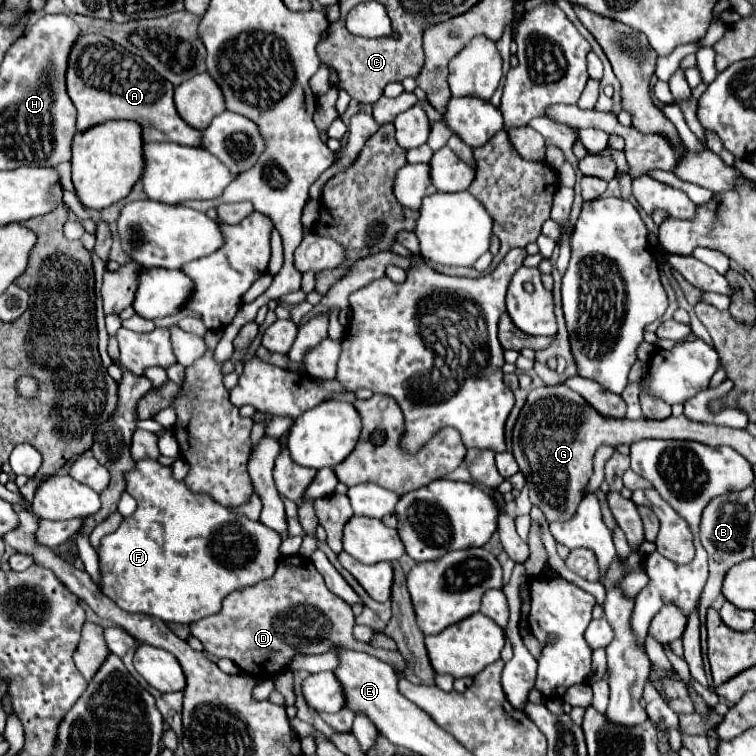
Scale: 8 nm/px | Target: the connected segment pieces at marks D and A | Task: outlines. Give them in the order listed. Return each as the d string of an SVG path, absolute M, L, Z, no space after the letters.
M284 556L278 564L276 574L270 580L242 588L224 598L224 606L218 614L206 616L190 624L190 634L196 636L208 654L216 658L228 658L242 672L262 680L272 678L282 670L290 668L292 656L324 654L334 648L340 650L362 650L370 656L390 664L396 672L406 670L406 660L400 652L380 650L370 644L358 642L352 636L354 614L352 608L332 594L320 572L314 568L310 558Z
M84 34L74 44L68 66L68 96L78 110L78 130L84 132L108 120L136 120L144 126L146 142L176 142L200 146L200 130L188 126L174 108L174 86L140 56L114 44L102 34Z

